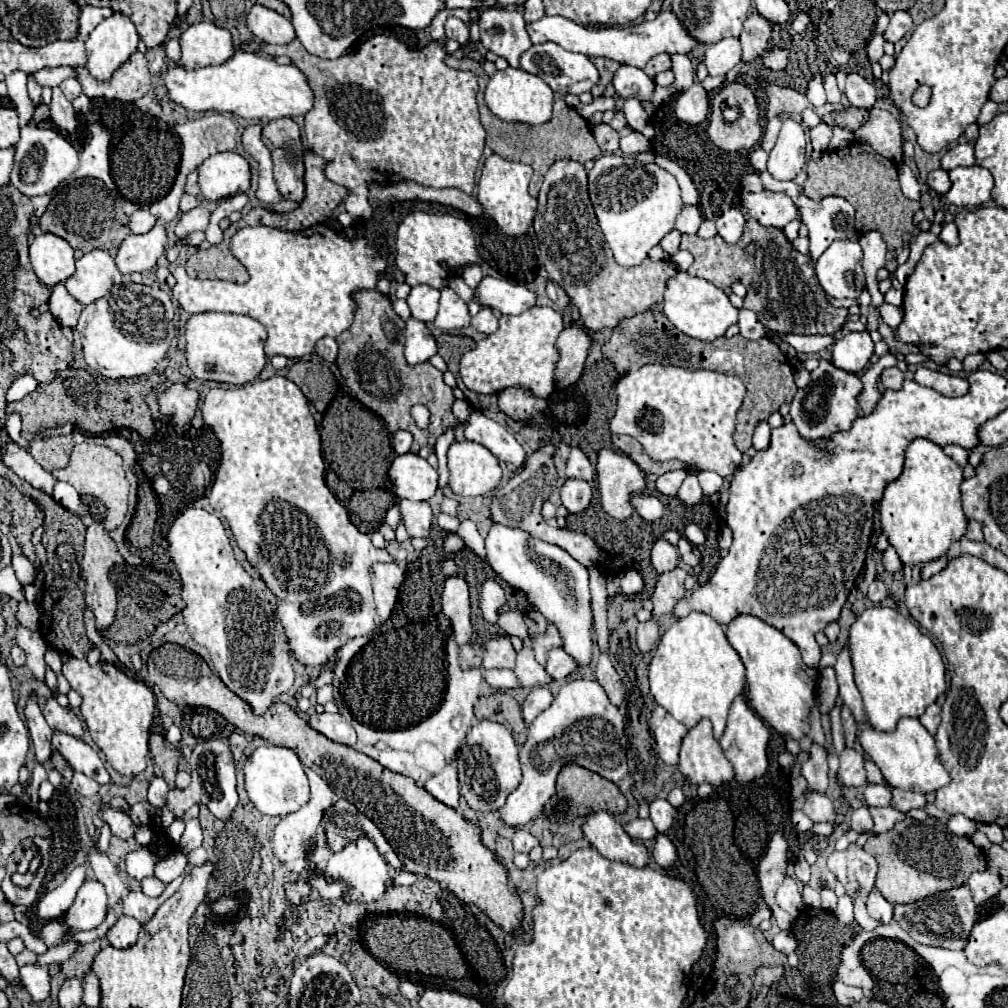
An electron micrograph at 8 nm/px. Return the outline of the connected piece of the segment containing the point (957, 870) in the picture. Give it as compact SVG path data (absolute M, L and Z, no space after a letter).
M928 816L924 822L906 818L898 822L892 830L874 834L864 844L864 850L878 860L876 890L890 904L918 902L936 892L944 892L968 882L974 870L986 868L986 858L980 848L976 848L970 838L954 836L946 822Z

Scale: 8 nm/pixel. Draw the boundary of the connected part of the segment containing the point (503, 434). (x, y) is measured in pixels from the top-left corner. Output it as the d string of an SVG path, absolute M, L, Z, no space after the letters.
M472 412L464 424L464 438L486 446L500 462L510 462L516 468L524 464L524 450L516 438L500 424L484 416L482 412Z

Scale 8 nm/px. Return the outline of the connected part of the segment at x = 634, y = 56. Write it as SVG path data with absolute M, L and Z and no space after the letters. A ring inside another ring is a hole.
M670 10L660 12L656 16L656 20L652 20L652 22L640 22L640 24L634 24L628 28L614 26L614 28L604 28L604 30L588 30L562 16L544 16L532 24L526 24L526 30L534 44L556 42L570 52L582 52L586 56L606 56L610 60L618 60L622 64L632 64L638 68L644 68L648 64L648 60L660 52L690 54L700 44L700 42L696 42L696 38L692 38L692 34L688 34L688 30L684 30L684 24Z

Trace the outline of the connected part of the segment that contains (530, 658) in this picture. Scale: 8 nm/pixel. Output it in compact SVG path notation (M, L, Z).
M532 636L524 638L524 644L522 644L522 650L518 652L518 658L516 658L516 668L514 668L520 684L526 688L528 686L528 676L536 676L538 680L542 680L542 684L550 684L552 682L552 676L544 670L544 666L540 666L534 658L534 650L532 650Z

